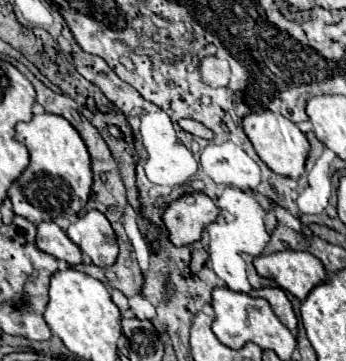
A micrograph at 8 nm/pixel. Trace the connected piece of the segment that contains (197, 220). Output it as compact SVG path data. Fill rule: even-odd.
M190 192L166 206L162 222L168 230L168 238L174 246L186 246L200 240L202 230L212 224L220 214L216 202L202 194Z

